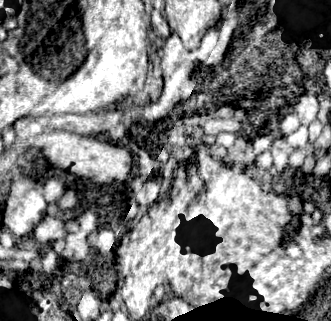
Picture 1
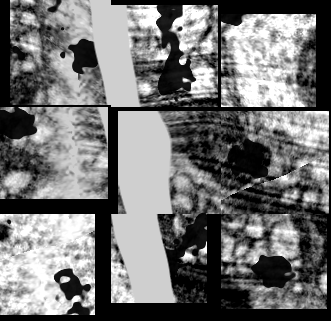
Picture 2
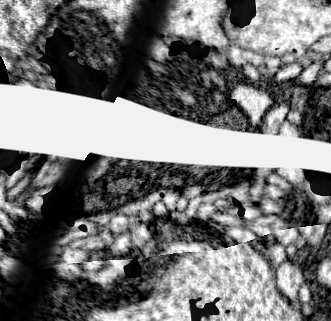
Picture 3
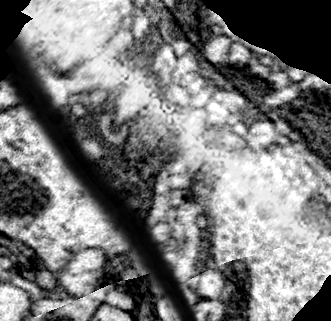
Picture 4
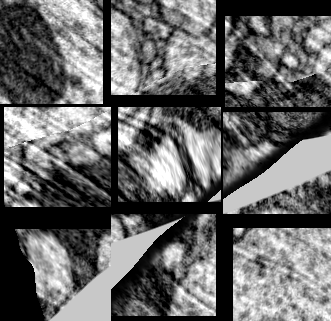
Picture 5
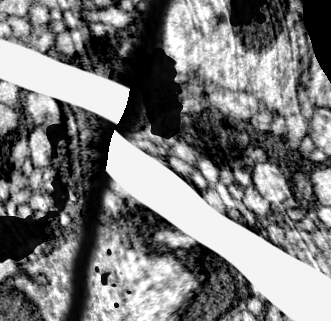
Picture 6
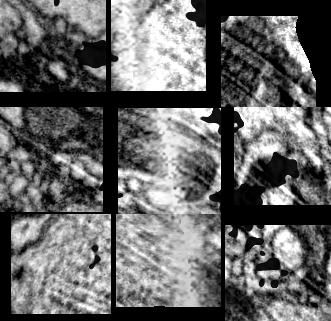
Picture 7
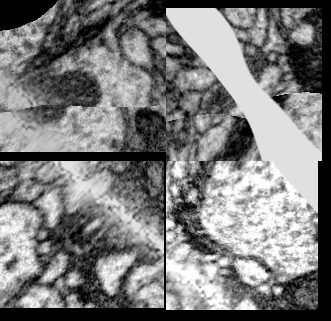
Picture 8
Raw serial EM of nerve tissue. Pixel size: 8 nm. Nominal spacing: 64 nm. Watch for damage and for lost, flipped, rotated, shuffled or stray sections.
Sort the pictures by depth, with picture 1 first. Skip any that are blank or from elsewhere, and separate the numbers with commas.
1, 5, 6, 2, 7, 8, 3, 4

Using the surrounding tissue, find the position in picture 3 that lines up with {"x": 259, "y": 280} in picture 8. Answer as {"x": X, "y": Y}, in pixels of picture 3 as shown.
{"x": 298, "y": 289}

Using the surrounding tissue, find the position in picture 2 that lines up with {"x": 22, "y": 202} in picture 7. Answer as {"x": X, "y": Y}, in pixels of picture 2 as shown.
{"x": 43, "y": 149}

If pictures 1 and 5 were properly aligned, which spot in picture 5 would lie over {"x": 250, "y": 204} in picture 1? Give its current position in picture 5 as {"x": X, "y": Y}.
{"x": 302, "y": 239}

